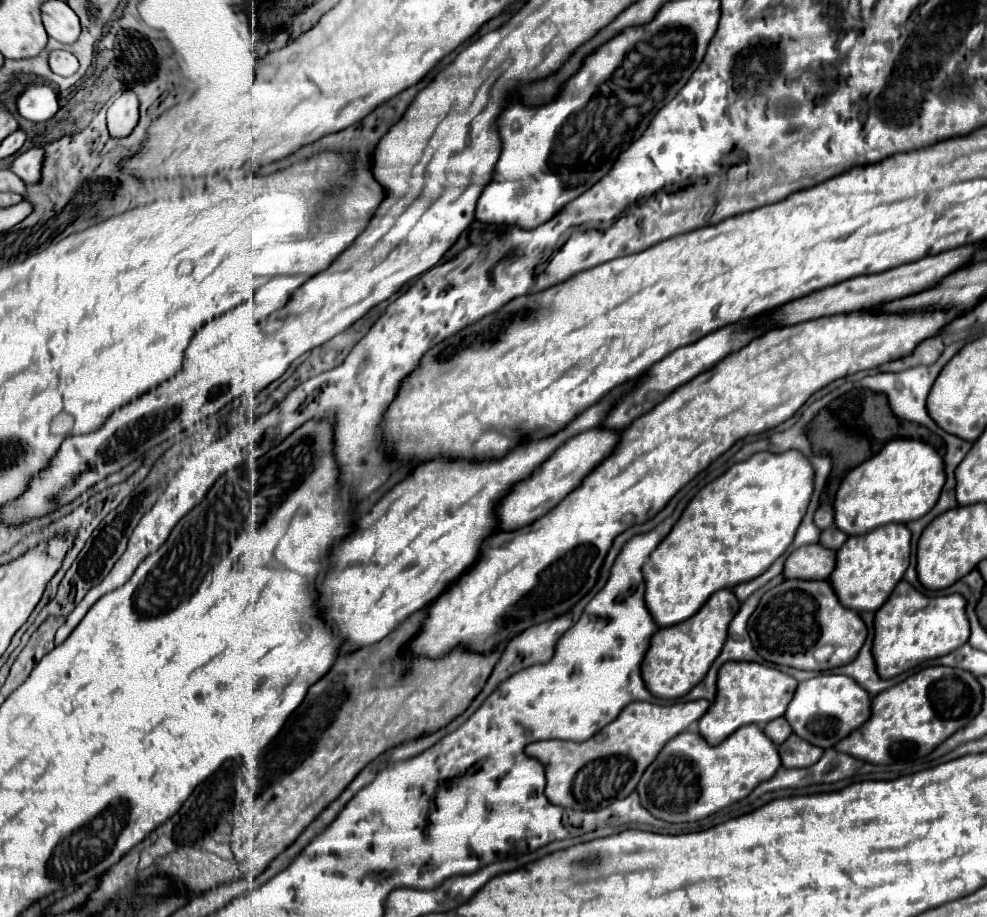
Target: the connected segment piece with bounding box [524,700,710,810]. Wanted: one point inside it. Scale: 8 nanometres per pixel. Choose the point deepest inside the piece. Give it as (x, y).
(589, 775)

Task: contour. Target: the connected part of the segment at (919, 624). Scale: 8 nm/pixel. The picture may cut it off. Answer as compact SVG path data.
M902 580L892 596L874 616L872 656L880 678L894 678L926 660L946 656L968 642L970 624L966 618L966 600L960 594L926 596Z

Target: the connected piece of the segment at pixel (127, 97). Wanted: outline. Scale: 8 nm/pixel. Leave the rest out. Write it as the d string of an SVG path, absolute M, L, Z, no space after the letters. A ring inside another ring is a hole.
M124 90L118 94L106 110L108 132L114 138L128 136L138 122L138 100L132 90Z

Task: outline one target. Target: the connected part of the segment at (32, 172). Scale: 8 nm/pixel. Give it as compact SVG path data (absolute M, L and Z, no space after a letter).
M28 148L12 158L10 172L16 172L16 176L26 182L38 182L42 160L44 160L42 148Z

